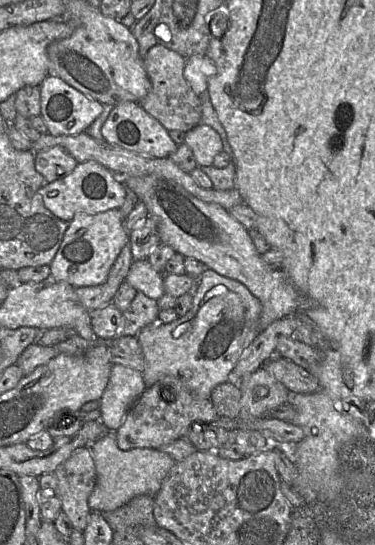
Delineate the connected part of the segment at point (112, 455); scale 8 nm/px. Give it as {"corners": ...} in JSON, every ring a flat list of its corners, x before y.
{"corners":[[107,431,90,445,96,467,96,482,89,497,92,512,118,509,138,495,155,496,176,465,167,453,153,448,136,448,124,451,118,447,114,431]]}

